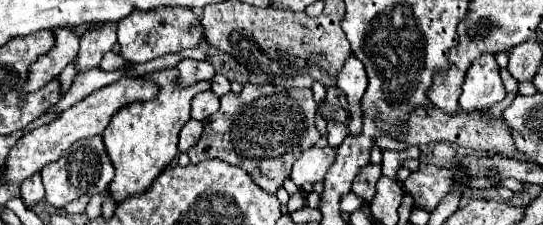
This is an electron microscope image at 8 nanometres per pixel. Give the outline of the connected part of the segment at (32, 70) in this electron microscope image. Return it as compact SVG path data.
M59 31L57 43L53 47L55 49L51 53L41 55L29 67L27 83L25 83L25 89L21 89L21 95L37 91L37 89L45 87L49 81L57 79L61 75L61 71L75 59L77 49L79 49L79 39L73 37L71 31Z

